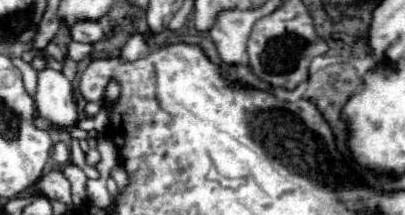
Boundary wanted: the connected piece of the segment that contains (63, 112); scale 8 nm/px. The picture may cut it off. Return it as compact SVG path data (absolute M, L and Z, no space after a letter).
M43 67L37 71L35 103L39 115L51 123L69 127L77 121L71 83L61 71L55 71L51 67Z

